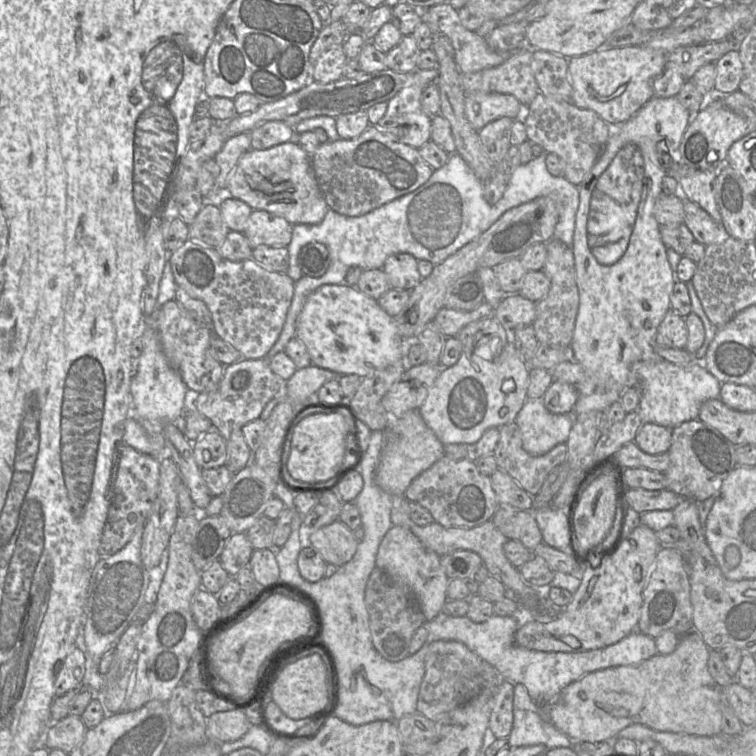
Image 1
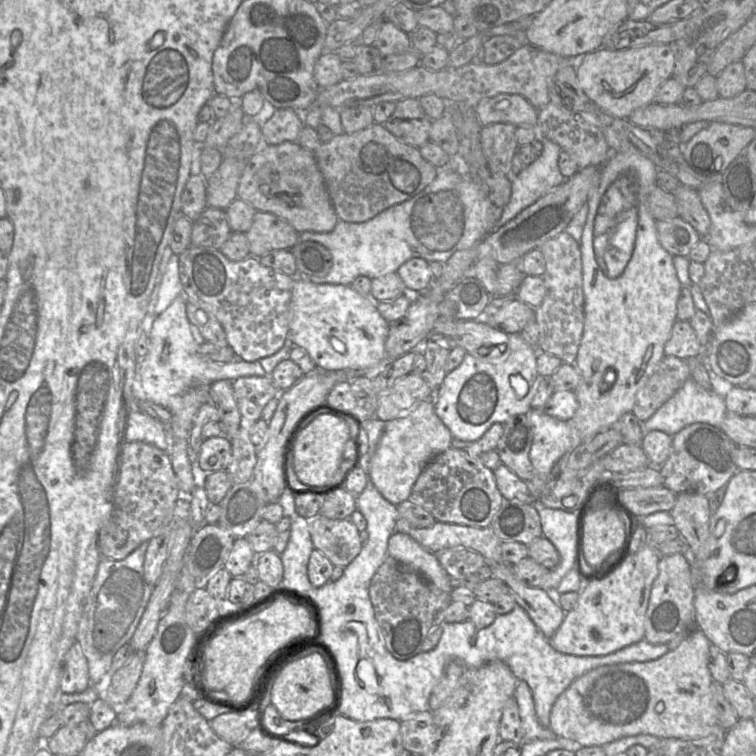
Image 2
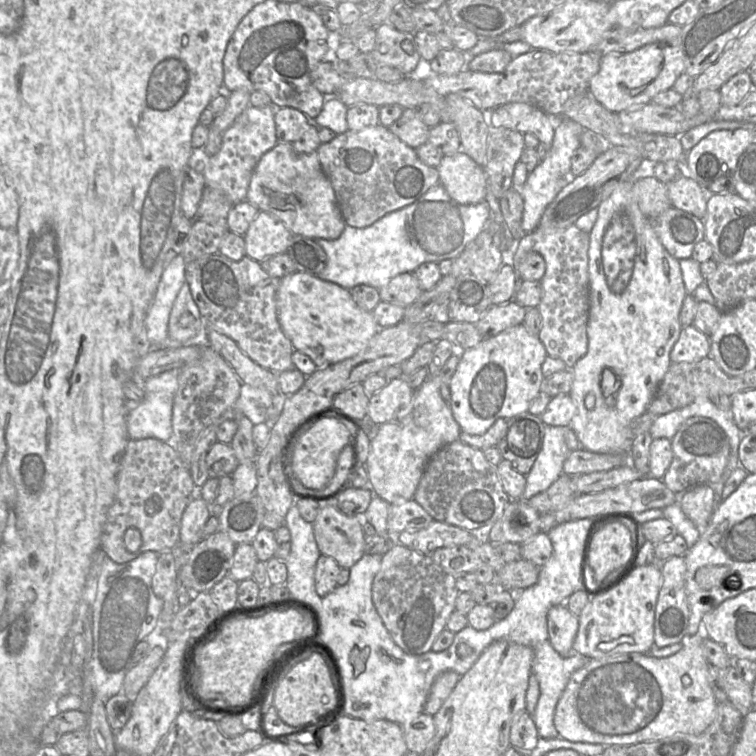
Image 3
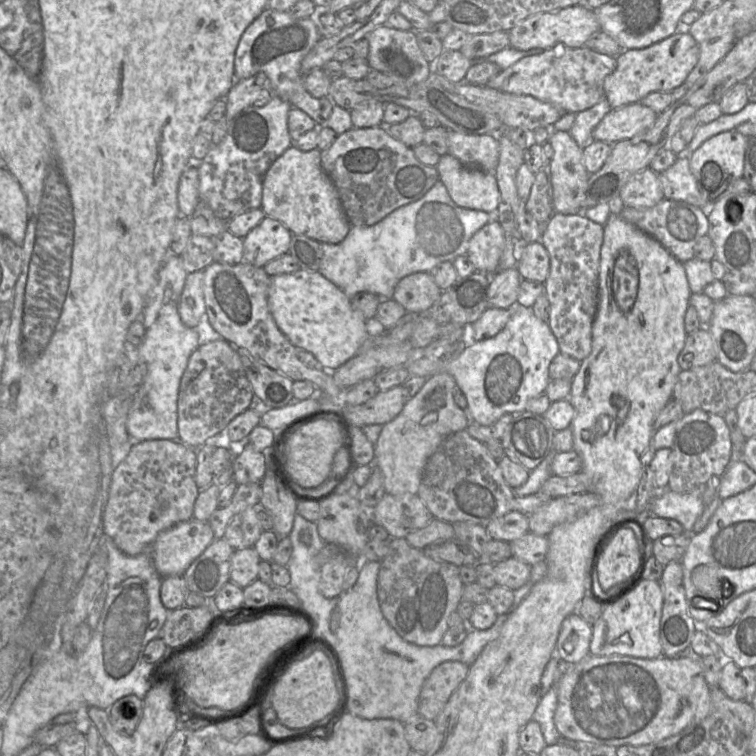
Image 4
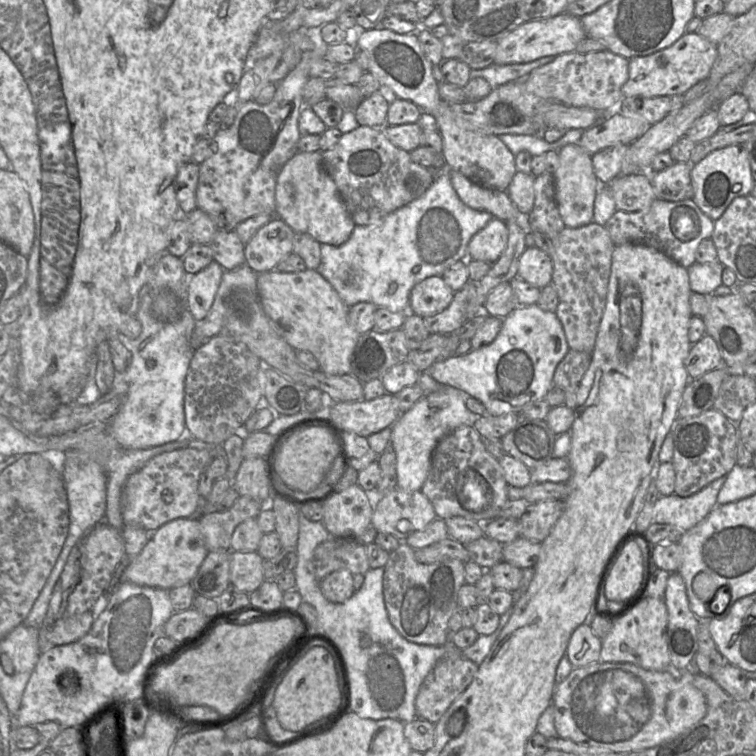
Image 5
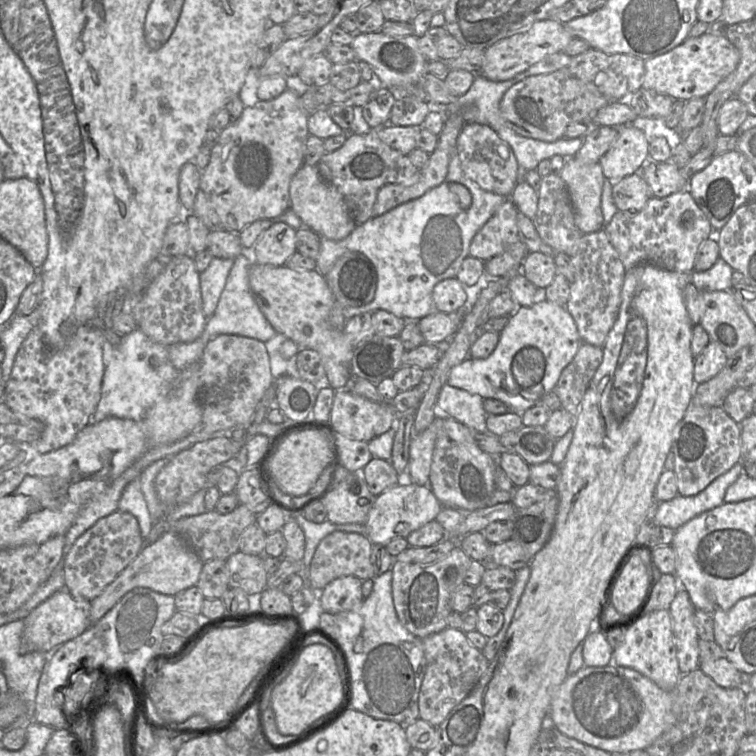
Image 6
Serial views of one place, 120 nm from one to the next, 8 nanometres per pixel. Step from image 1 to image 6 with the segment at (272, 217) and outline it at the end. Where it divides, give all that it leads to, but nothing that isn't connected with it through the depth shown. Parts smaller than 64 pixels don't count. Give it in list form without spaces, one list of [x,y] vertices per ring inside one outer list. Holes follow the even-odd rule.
[[[283,222],[265,230],[249,252],[253,261],[263,265],[286,266],[296,252],[296,231]]]

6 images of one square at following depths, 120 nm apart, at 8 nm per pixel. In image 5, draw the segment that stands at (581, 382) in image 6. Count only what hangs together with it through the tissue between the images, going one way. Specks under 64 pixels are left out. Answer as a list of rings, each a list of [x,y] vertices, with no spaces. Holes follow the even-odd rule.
[[[569,350],[555,369],[553,384],[565,392],[565,405],[572,410],[575,408],[575,395],[590,363],[591,354]]]

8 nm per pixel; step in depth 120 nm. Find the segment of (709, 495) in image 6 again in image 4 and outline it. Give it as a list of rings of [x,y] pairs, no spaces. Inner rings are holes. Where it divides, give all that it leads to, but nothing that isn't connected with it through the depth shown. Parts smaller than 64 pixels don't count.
[[[703,488],[688,493],[676,493],[669,489],[660,490],[651,505],[651,514],[679,522],[684,533],[694,534],[693,527],[705,510]]]

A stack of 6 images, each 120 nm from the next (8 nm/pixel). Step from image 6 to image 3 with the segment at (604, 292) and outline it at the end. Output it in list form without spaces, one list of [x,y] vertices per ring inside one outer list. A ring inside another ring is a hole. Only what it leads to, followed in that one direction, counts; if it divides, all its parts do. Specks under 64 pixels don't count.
[[[574,224],[565,229],[537,228],[520,239],[512,258],[512,266],[517,274],[528,253],[537,252],[544,258],[546,270],[541,280],[542,296],[537,306],[542,318],[538,338],[544,345],[547,356],[560,358],[568,369],[572,369],[588,350],[589,245],[590,233],[580,230]]]

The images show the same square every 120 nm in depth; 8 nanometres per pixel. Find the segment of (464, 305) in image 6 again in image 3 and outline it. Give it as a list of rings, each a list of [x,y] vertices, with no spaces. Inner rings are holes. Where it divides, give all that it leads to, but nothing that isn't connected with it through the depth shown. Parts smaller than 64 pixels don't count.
[[[413,272],[401,273],[379,290],[381,301],[408,307],[423,293]]]

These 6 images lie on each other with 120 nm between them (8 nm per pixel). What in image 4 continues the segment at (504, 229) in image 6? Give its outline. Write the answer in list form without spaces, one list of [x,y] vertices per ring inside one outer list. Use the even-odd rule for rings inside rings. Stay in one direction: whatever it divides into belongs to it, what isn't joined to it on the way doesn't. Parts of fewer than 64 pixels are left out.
[[[497,220],[482,227],[469,241],[466,256],[477,272],[496,273],[505,247],[505,233]]]

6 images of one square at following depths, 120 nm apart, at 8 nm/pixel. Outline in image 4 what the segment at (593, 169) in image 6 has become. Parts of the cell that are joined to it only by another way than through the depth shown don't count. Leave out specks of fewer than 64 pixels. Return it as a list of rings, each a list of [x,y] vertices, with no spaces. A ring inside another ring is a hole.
[[[552,129],[549,143],[554,151],[548,164],[554,213],[579,214],[590,175],[583,163],[583,149],[565,131]]]

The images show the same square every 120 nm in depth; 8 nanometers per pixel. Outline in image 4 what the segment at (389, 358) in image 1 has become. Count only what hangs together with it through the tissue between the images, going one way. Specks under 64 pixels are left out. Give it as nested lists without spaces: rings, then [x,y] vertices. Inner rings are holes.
[[[299,269],[273,276],[269,309],[287,339],[296,347],[310,352],[321,368],[334,371],[354,357],[368,337],[366,319],[356,311],[348,297],[319,271]]]

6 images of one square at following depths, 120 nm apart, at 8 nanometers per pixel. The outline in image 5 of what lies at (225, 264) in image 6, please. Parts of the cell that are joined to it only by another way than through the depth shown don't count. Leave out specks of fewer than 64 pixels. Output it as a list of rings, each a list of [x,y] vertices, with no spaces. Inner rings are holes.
[[[215,260],[195,275],[191,275],[187,309],[196,321],[206,317],[220,287],[224,268]]]

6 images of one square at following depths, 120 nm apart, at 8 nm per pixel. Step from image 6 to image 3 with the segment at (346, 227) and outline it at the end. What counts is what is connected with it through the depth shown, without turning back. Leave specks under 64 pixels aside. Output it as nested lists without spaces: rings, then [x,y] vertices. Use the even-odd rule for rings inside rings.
[[[278,142],[261,157],[253,171],[246,200],[260,211],[277,216],[292,234],[333,240],[339,238],[346,227],[317,151],[297,153],[291,143]]]

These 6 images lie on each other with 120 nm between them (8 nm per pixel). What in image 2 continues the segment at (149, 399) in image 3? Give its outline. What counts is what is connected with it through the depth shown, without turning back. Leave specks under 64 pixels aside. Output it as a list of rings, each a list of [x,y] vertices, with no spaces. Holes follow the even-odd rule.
[[[138,408],[129,412],[125,429],[125,442],[136,441],[152,444],[170,455],[171,435],[159,421]]]

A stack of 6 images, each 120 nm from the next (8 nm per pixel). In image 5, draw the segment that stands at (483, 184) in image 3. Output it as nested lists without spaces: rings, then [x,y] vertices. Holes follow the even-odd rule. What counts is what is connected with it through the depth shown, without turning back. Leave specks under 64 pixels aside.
[[[450,170],[450,179],[459,199],[469,208],[489,212],[503,221],[516,216],[518,209],[506,191],[482,187],[455,170]]]

